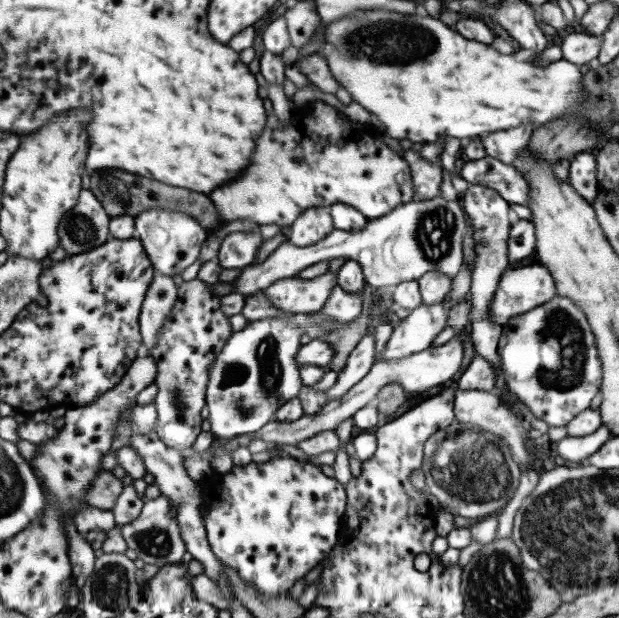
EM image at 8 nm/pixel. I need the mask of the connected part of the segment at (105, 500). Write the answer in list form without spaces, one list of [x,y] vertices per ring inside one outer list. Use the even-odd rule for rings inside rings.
[[[102,472],[88,488],[86,500],[91,506],[111,510],[117,504],[117,498],[123,494],[121,472]]]

